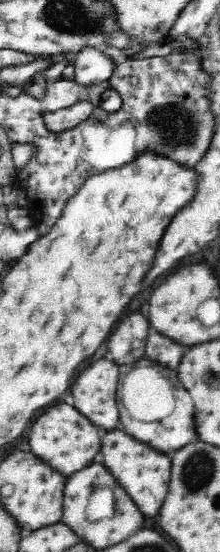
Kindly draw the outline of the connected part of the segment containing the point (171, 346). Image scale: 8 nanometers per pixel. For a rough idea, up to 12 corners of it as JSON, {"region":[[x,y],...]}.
{"region":[[149,333],[145,362],[177,369],[190,348],[165,333]]}

